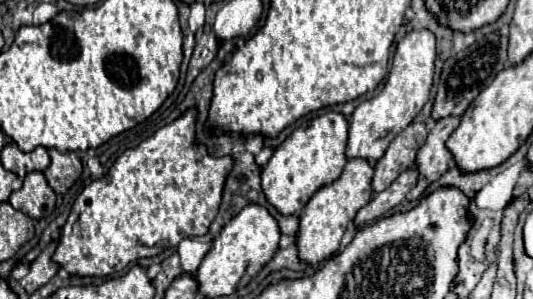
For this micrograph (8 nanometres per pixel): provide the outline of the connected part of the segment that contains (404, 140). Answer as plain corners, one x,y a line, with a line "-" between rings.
411,123
407,129
403,129
389,145
385,155
375,165
375,177
373,177
373,193
381,193
387,189
403,171
411,167
417,155
417,135
425,137
425,123

